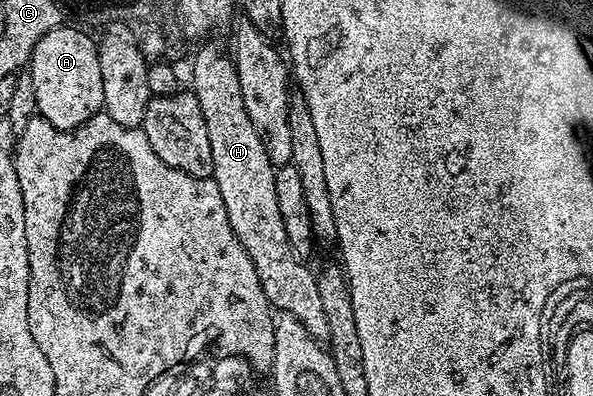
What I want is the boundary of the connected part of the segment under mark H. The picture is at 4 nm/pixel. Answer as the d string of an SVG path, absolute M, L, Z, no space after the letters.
M211 43L200 44L196 49L199 50L191 69L191 77L195 80L193 92L197 103L201 103L201 115L205 115L205 131L209 131L213 151L213 179L225 202L229 227L233 227L233 235L237 235L249 259L253 259L267 302L278 312L293 315L309 335L327 339L329 326L325 324L325 307L317 292L316 274L299 262L302 260L291 249L285 235L285 222L277 208L276 166L271 164L269 155L265 155L261 135L257 135L249 111L245 111L241 79L237 79L234 60L226 52L214 49Z

